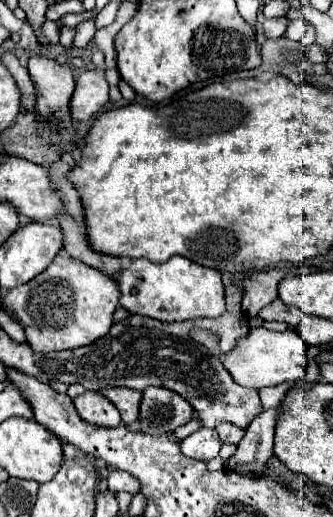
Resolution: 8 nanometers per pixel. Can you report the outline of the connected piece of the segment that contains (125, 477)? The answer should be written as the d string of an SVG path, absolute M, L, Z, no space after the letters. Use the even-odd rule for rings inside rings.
M113 470L113 472L109 472L107 488L109 488L111 492L129 492L129 494L137 494L137 492L139 492L139 482L137 482L129 472Z

